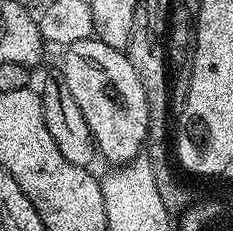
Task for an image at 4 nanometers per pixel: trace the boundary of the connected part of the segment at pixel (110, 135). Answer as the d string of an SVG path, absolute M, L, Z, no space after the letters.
M92 38L68 44L62 52L61 79L65 86L69 86L69 94L73 94L73 102L77 102L81 114L85 114L85 122L89 122L98 155L102 159L104 156L111 166L131 163L144 151L151 119L144 91L136 74L128 67L124 49Z

